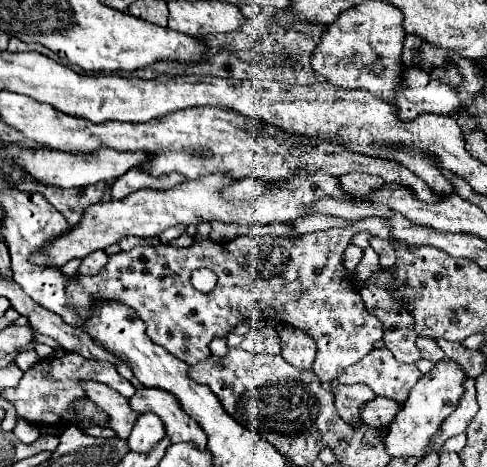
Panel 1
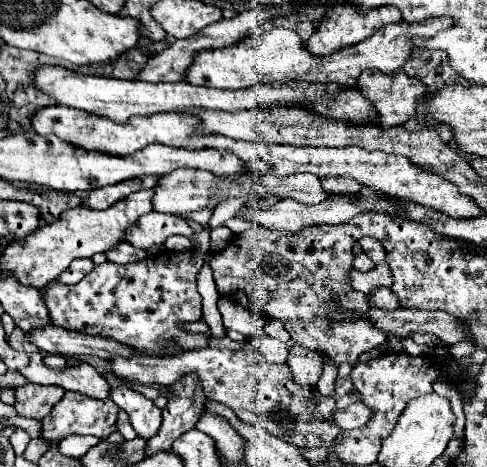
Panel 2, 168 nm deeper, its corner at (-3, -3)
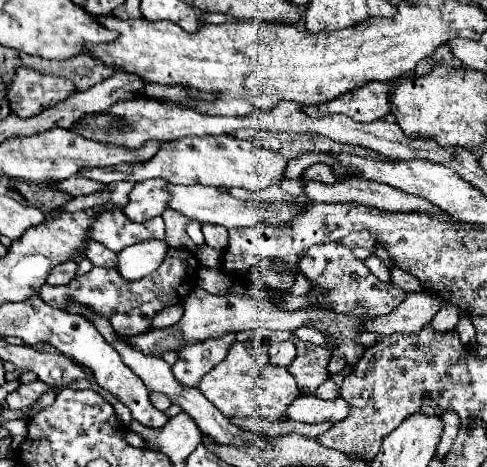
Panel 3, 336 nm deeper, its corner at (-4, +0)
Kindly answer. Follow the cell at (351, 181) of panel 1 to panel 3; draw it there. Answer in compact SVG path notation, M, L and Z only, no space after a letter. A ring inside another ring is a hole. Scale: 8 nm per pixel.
M315 164L315 166L309 166L305 172L303 172L303 178L305 180L317 180L317 182L323 182L323 184L335 184L339 180L339 176L333 172L331 166L327 164Z

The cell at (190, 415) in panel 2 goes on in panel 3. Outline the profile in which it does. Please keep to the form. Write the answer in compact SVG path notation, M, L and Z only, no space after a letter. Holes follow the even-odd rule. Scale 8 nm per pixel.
M225 334L179 350L177 362L171 366L175 380L179 380L179 384L187 384L189 388L199 388L199 380L225 358L233 340L235 334Z

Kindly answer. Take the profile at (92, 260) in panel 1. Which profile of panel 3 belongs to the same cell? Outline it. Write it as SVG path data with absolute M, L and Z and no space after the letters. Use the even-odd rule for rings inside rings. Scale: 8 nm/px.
M65 262L65 264L59 264L51 270L47 282L57 286L57 284L67 284L69 280L73 280L77 274L77 262Z

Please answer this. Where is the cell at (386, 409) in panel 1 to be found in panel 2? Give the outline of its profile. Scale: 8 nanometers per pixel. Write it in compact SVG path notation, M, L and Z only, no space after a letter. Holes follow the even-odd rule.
M352 403L350 407L334 409L332 419L340 429L358 429L368 423L370 409L364 403Z

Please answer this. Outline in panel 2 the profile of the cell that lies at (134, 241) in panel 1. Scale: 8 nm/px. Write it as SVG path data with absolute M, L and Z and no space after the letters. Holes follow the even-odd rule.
M118 243L116 247L104 251L106 259L112 261L112 263L134 263L134 261L140 261L140 259L146 259L149 254L146 249L134 249L130 247L128 243Z

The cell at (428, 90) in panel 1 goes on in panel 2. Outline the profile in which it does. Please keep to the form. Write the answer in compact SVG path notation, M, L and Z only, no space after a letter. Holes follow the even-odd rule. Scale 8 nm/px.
M362 71L358 75L356 89L372 103L372 107L376 111L374 125L378 125L382 129L402 125L410 117L414 117L414 101L418 101L418 99L422 99L422 95L426 95L426 87L422 85L422 81L416 77L408 77L406 73L382 75L378 71Z

